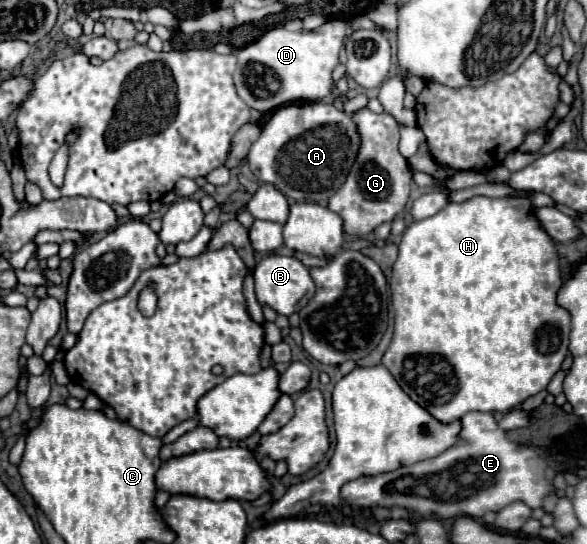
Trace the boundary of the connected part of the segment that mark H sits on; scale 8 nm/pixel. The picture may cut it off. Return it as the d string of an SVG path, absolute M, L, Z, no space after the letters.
M473 196L461 204L451 202L439 214L429 216L425 220L413 222L401 238L399 256L393 264L391 274L391 294L395 306L395 326L393 338L383 354L383 366L393 374L399 386L423 408L427 408L435 418L441 422L455 422L463 418L467 412L509 412L517 408L529 396L545 390L551 376L561 368L567 352L569 352L569 332L571 332L571 316L569 312L557 304L557 292L563 284L559 254L555 250L553 238L543 230L541 222L535 216L535 206L527 198L507 196L507 198L487 198L487 196Z

